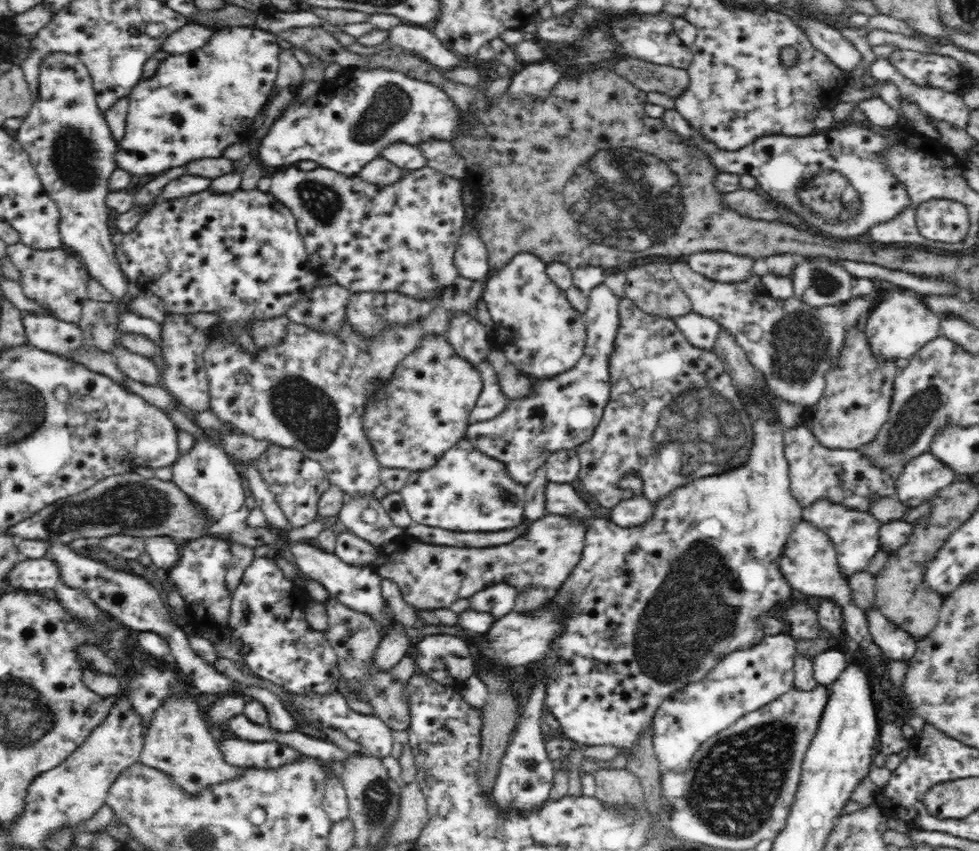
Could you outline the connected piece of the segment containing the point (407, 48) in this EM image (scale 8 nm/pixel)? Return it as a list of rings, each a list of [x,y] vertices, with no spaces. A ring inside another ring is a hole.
[[[402,22],[388,29],[388,40],[384,42],[401,47],[404,52],[419,55],[439,69],[460,67],[460,58],[456,58],[456,53],[446,48],[427,26]]]

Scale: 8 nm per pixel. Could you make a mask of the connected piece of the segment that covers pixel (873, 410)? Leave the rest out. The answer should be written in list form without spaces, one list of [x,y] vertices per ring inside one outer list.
[[[857,325],[847,333],[847,340],[844,344],[843,352],[834,364],[834,370],[829,371],[826,377],[828,385],[824,388],[823,395],[813,404],[812,418],[806,420],[806,428],[813,434],[817,442],[826,448],[840,450],[860,449],[868,440],[872,440],[879,428],[885,423],[888,416],[889,404],[891,403],[891,392],[893,391],[893,380],[902,370],[900,363],[883,359],[876,359],[872,356],[872,351],[865,342],[862,326]]]

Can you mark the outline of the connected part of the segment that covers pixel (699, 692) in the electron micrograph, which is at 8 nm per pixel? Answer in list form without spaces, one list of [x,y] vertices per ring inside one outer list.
[[[788,633],[766,635],[756,646],[748,650],[729,652],[702,681],[688,684],[682,691],[663,700],[659,710],[655,711],[650,728],[653,736],[653,749],[662,769],[683,772],[688,768],[688,764],[691,764],[692,758],[706,740],[728,728],[746,713],[758,710],[768,701],[782,696],[785,692],[790,692],[794,687],[796,641]]]

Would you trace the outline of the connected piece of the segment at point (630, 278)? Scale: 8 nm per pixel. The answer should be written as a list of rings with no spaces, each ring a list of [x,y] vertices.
[[[646,264],[640,268],[626,270],[625,297],[630,299],[640,310],[646,314],[674,319],[691,313],[692,303],[688,295],[680,288],[678,281],[670,274],[668,264]]]

